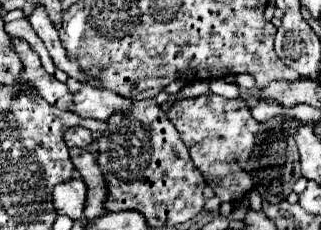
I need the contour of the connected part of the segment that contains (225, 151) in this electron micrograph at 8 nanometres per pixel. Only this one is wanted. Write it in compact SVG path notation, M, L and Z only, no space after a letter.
M205 93L195 99L177 99L167 111L167 117L177 127L195 167L203 173L221 203L233 203L251 191L253 181L245 167L255 149L259 123L253 119L245 99L225 99L215 93Z

